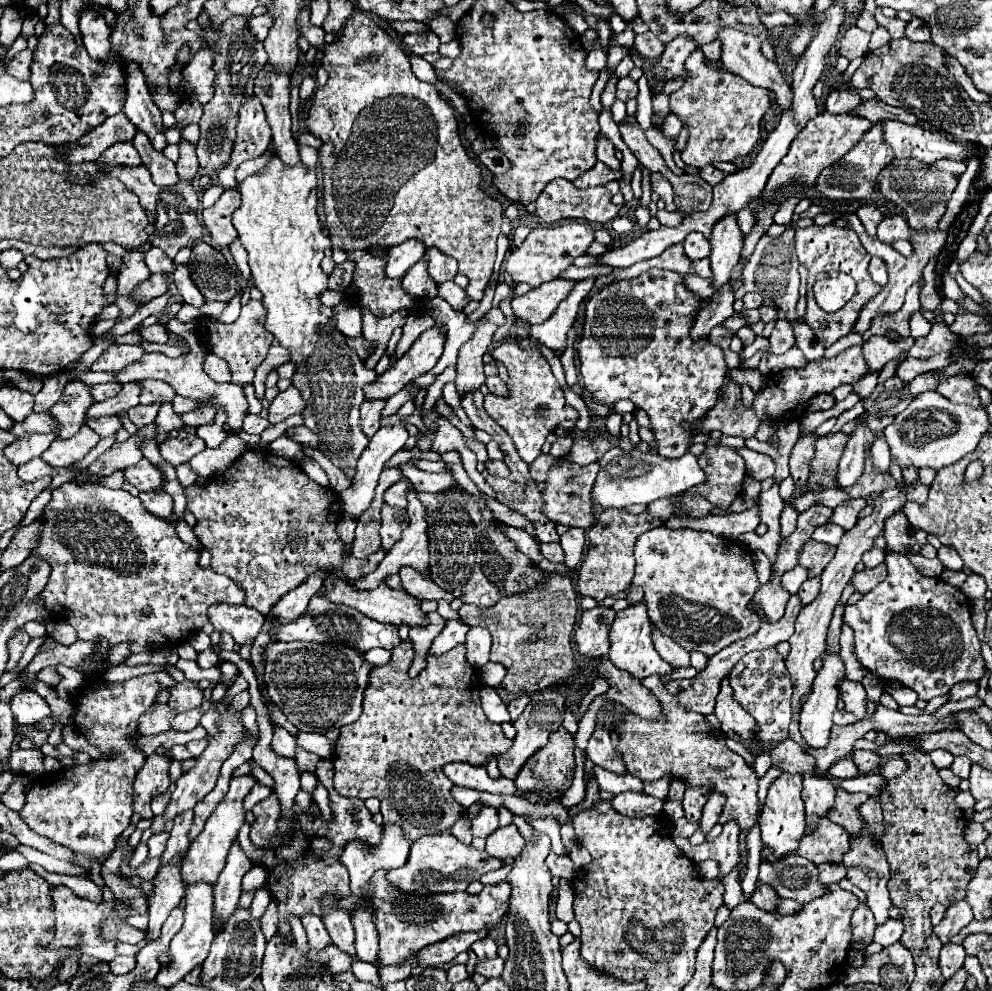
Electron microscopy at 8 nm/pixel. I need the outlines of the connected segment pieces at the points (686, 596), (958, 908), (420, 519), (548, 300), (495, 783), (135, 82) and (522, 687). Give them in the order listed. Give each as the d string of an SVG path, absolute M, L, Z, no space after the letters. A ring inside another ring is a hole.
M653 528L637 538L635 560L637 566L633 584L637 584L645 592L647 614L653 626L663 636L673 636L673 640L677 640L677 644L681 644L687 652L701 652L705 656L713 656L735 640L747 638L757 632L761 618L749 610L749 602L759 588L759 578L755 572L753 552L743 544L719 538L711 532Z
M961 900L953 906L947 908L943 920L933 928L935 934L939 936L939 940L943 944L947 944L963 926L967 926L969 922L973 920L973 912L971 912L971 906L967 904L967 900Z
M411 488L409 492L409 528L403 532L403 538L387 552L383 562L377 566L375 572L361 580L353 580L355 588L359 590L371 590L377 588L377 584L385 578L395 574L401 566L413 566L417 572L425 572L429 566L429 524L425 520L425 504L417 498L417 490Z
M555 278L539 288L533 288L525 296L513 298L511 308L513 314L531 322L531 324L541 324L545 322L559 306L559 302L575 288L575 280L565 280L565 278Z
M453 762L453 764L445 764L443 772L457 786L475 788L475 790L483 790L483 792L491 792L491 794L517 794L513 780L507 780L507 778L493 780L493 778L489 778L485 766Z
M121 60L121 66L127 74L127 100L123 112L129 114L129 120L133 120L137 130L143 130L151 138L151 144L157 150L163 150L167 142L163 136L161 110L151 100L145 76L141 68L137 68L137 64L133 64L131 60Z
M543 572L543 578L535 588L517 596L503 596L495 606L477 608L463 604L459 608L461 620L469 626L485 626L493 636L491 662L499 662L507 668L503 688L507 692L533 692L555 684L565 684L573 678L575 658L571 650L571 632L577 620L577 592L569 576L557 572ZM533 634L541 634L539 640L527 640Z

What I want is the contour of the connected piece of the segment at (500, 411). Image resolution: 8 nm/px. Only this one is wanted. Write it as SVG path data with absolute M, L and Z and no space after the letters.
M518 341L505 342L493 350L493 358L501 360L507 366L509 396L489 394L485 398L485 412L511 436L519 456L527 464L531 464L541 454L541 446L545 444L545 438L551 432L555 432L555 428L563 420L577 422L579 412L565 402L565 394L559 382L555 380L549 362L543 358L543 354L537 348L523 349Z

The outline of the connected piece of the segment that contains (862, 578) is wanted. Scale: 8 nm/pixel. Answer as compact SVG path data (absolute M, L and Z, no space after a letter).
M879 564L879 566L875 566L875 568L855 572L849 584L851 584L857 592L865 594L865 592L873 590L877 584L881 584L881 580L885 580L885 576L887 576L887 568L885 568L885 564Z

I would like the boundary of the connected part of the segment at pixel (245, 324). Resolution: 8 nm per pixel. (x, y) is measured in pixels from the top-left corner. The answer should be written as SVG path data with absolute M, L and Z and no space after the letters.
M249 300L241 308L241 316L231 324L223 324L217 318L203 318L201 320L201 340L205 344L205 350L217 354L219 358L223 358L229 364L231 382L235 382L237 386L253 384L255 370L265 360L267 350L273 342L273 334L263 328L263 322L265 322L265 308L259 300Z

